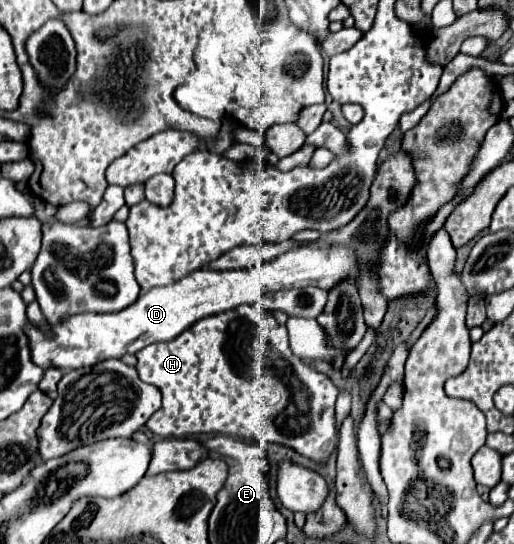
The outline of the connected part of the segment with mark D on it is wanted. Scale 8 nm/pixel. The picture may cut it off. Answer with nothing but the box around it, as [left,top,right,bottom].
[28,247,356,371]

